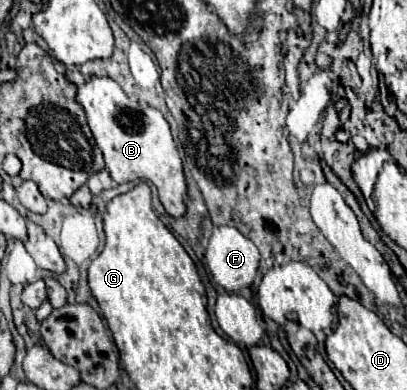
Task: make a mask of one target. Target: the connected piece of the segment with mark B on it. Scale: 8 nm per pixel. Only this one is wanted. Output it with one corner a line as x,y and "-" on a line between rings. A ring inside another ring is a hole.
92,77
78,87
78,103
84,107
88,125
98,147
104,153
106,169
116,183
152,181
158,187
160,201
168,215
186,215
186,177
180,151
172,139
170,125
164,115
154,107
140,107
132,101
122,87
110,77

